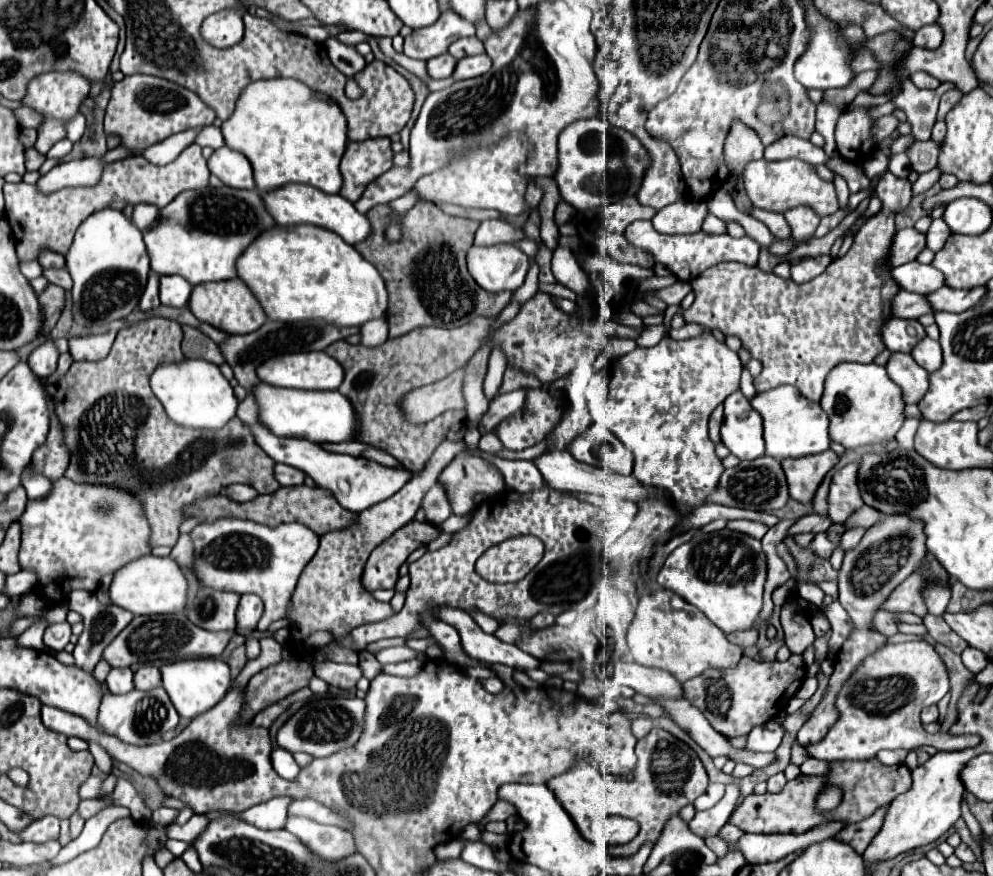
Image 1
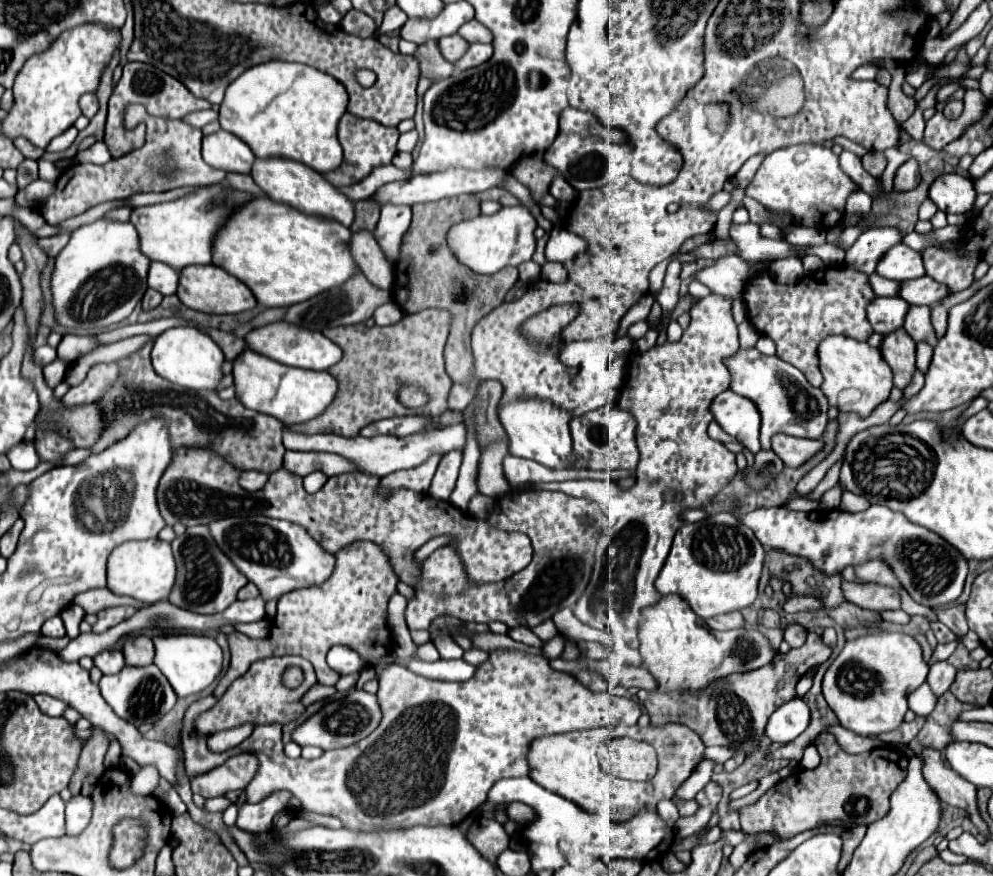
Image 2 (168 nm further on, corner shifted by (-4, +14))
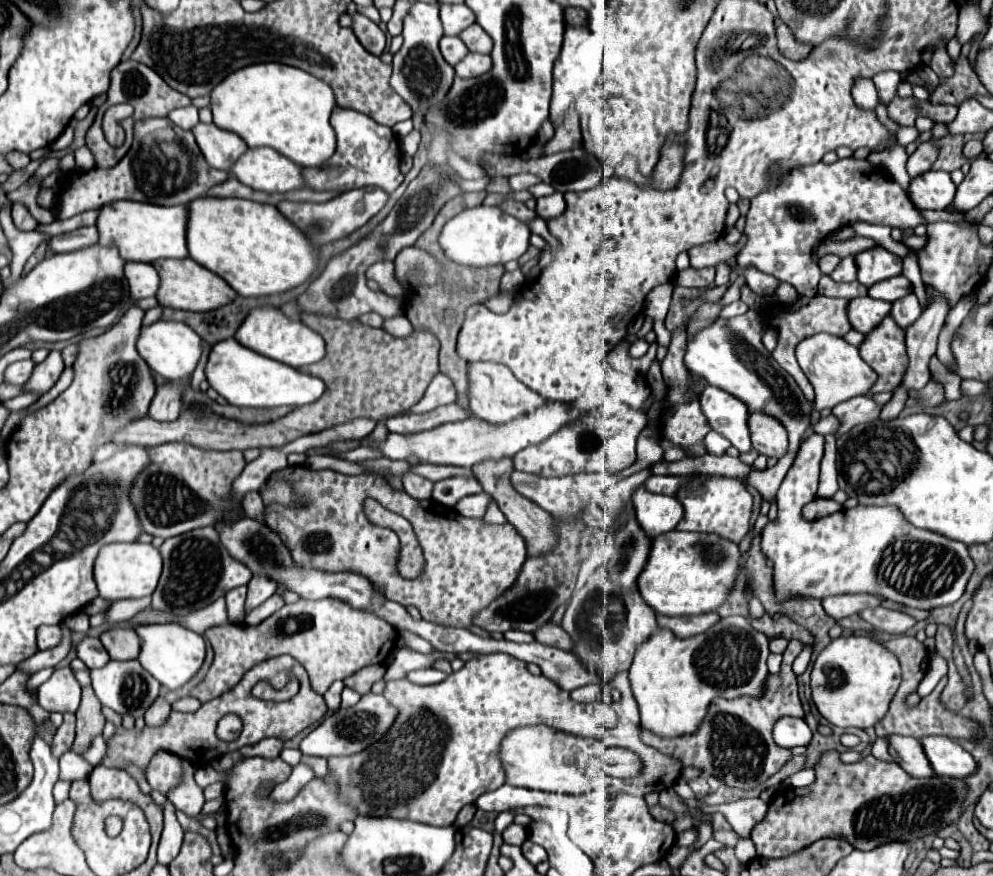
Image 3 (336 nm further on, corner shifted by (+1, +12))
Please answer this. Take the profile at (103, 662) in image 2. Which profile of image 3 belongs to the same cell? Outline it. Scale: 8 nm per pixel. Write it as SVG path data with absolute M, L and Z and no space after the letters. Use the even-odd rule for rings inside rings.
M86 635L86 637L76 645L76 655L78 655L78 659L82 659L82 661L86 663L88 669L104 667L106 661L110 661L110 657L106 655L100 639L98 639L98 637L90 637L90 635Z

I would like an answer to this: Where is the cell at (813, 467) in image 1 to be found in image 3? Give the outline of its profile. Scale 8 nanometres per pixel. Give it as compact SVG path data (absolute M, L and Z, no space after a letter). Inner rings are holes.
M750 411L748 429L752 447L758 453L780 459L788 451L788 433L776 417L762 411Z

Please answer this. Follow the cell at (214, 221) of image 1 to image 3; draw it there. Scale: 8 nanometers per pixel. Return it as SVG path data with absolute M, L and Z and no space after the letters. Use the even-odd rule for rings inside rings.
M112 201L98 211L98 243L102 247L118 247L118 253L124 261L152 263L154 259L182 259L188 257L186 219L188 211L184 205L158 207L136 201Z

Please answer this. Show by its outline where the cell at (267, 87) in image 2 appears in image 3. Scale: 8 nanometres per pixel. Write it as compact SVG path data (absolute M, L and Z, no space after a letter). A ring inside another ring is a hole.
M280 63L248 65L222 79L210 97L214 123L238 133L248 147L272 147L300 167L320 167L336 151L336 133L330 125L334 93L302 69Z

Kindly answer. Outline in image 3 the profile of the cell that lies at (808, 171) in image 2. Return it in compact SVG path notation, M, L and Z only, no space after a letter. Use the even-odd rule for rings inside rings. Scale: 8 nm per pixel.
M854 157L838 159L832 165L820 161L800 167L798 171L790 171L790 175L786 175L778 187L762 191L762 195L756 195L750 201L744 227L746 245L736 257L738 267L754 267L794 285L798 295L814 297L822 273L810 259L812 247L836 229L856 221L898 229L916 229L918 225L928 225L922 213L914 209L898 181L882 167Z

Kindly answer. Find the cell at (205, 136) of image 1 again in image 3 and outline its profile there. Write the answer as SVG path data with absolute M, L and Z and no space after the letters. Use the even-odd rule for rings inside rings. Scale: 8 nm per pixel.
M188 105L188 107L180 107L180 109L174 109L168 113L168 119L182 127L182 129L192 129L196 123L198 123L198 109L194 105Z

